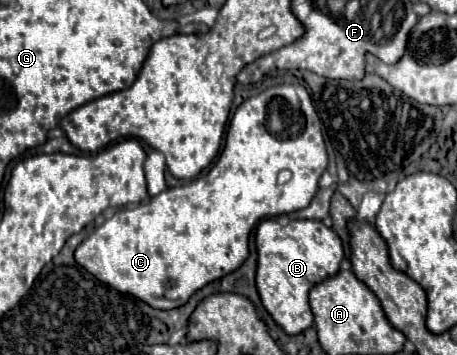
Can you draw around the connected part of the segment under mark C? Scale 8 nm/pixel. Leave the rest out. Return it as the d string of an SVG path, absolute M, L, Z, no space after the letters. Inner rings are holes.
M279 84L245 100L233 114L225 148L215 166L185 186L167 188L149 202L117 210L93 234L79 244L75 260L97 280L119 292L131 294L153 308L173 310L183 306L197 290L237 270L249 256L249 234L263 218L307 208L317 192L321 174L327 170L327 150L321 120L309 92L299 84ZM165 298L175 302L151 302Z

